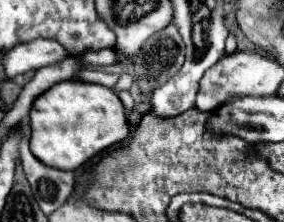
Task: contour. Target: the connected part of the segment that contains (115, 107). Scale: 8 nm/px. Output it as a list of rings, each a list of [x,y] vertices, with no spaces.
[[[61,81],[35,99],[31,117],[31,151],[55,169],[77,171],[99,153],[131,137],[125,107],[113,89],[81,81]]]

